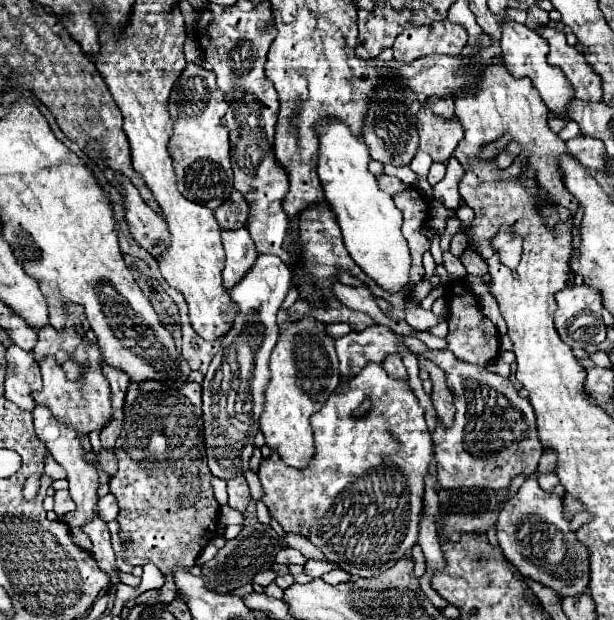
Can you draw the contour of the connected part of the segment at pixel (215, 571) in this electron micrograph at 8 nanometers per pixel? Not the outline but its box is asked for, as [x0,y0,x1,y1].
[202,523,280,593]

